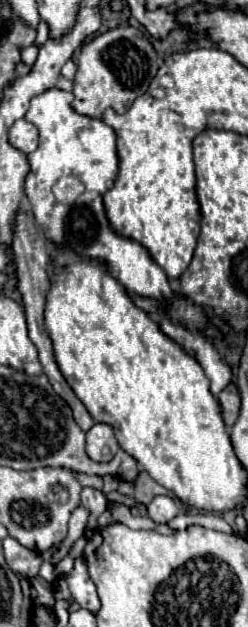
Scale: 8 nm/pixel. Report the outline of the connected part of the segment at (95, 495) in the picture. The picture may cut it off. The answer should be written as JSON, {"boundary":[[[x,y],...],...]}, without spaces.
{"boundary":[[[83,488],[83,490],[81,490],[81,502],[83,502],[83,506],[91,512],[91,520],[89,520],[87,528],[89,528],[89,530],[95,530],[95,528],[97,528],[97,516],[107,510],[107,498],[101,494],[101,490]]]}

